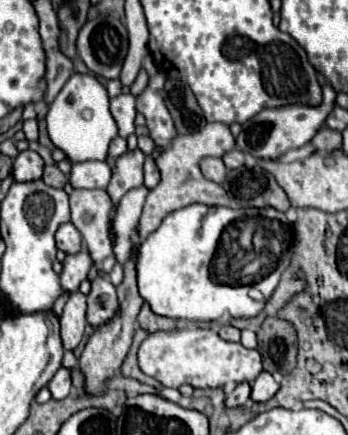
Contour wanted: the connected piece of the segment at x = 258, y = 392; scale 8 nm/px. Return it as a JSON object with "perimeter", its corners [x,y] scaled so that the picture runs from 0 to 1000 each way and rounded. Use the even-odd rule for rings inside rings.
{"perimeter":[[[756,853],[733,876],[727,876],[727,899],[721,899],[721,917],[727,922],[773,922],[796,899],[802,899],[802,880],[784,871],[779,857]]]}

